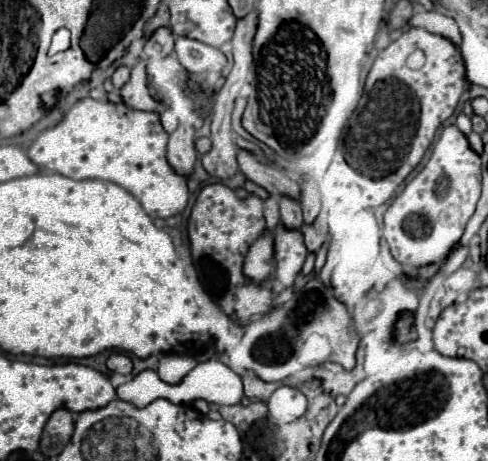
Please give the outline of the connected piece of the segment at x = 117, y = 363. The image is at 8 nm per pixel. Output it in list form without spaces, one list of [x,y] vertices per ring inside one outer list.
[[[113,353],[107,359],[107,369],[113,371],[113,373],[119,373],[119,375],[129,375],[133,365],[131,365],[131,359],[125,353]]]

